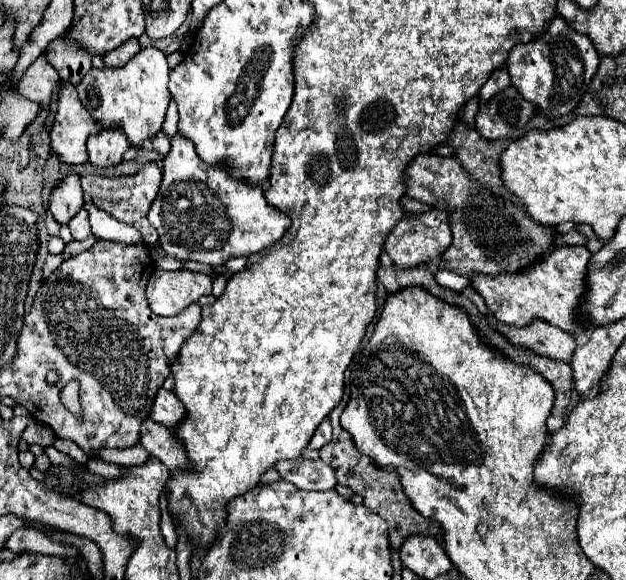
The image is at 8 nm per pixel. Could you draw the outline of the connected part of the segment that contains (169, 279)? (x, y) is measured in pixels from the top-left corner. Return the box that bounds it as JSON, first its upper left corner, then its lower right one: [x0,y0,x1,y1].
[147,270,211,316]

